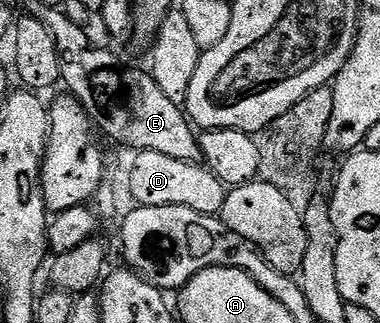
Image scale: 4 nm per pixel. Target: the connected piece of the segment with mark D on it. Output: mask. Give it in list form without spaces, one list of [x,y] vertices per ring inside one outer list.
[[[141,152],[134,157],[131,173],[127,176],[127,188],[135,199],[136,205],[149,206],[189,206],[197,210],[197,214],[219,216],[227,197],[228,185],[220,182],[202,163],[181,162],[177,158],[169,158],[166,154]]]

